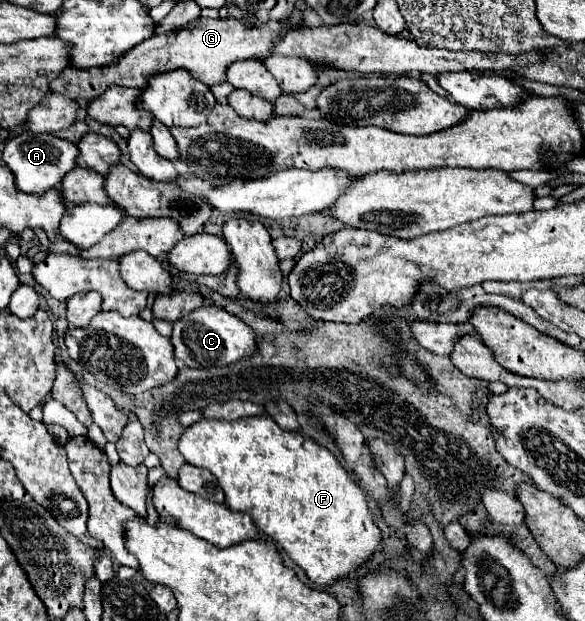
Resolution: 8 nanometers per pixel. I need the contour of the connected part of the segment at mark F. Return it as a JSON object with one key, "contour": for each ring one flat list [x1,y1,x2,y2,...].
{"contour":[[251,416,233,422,221,418,201,418,183,430,179,438,179,452,187,464,207,468,225,492,225,504,231,510,249,514,259,530,271,536,315,584,333,584,335,580,345,578,381,544,381,532,367,508,365,494,349,478,337,458,311,438,303,438,299,432,281,430,271,416]]}

